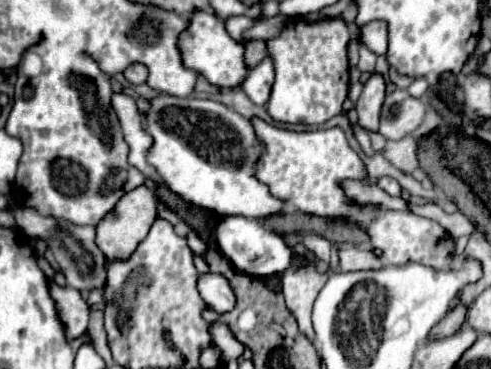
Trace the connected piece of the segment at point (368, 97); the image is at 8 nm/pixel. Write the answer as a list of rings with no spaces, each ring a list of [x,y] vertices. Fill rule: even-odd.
[[[371,73],[363,85],[363,93],[355,105],[359,115],[359,125],[367,131],[377,131],[381,105],[385,99],[385,79],[381,73]]]

